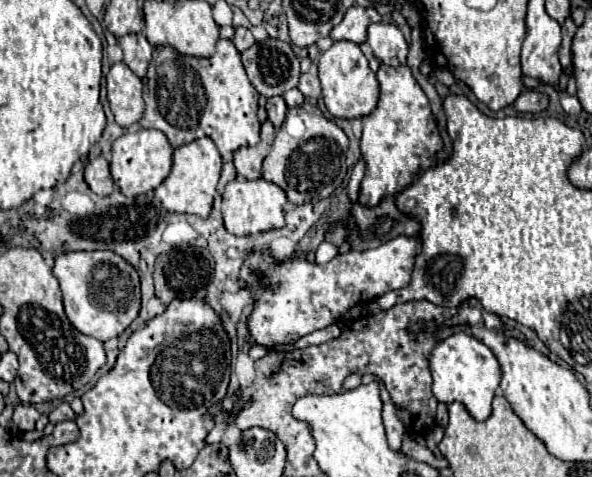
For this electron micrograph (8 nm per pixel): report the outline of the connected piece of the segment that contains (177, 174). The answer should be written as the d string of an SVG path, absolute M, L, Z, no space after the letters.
M210 137L196 139L192 143L186 143L178 149L174 149L174 165L170 175L164 179L164 183L154 191L154 197L162 203L162 207L170 213L194 213L200 217L208 217L216 193L216 185L222 171L222 157L218 153L218 147Z

